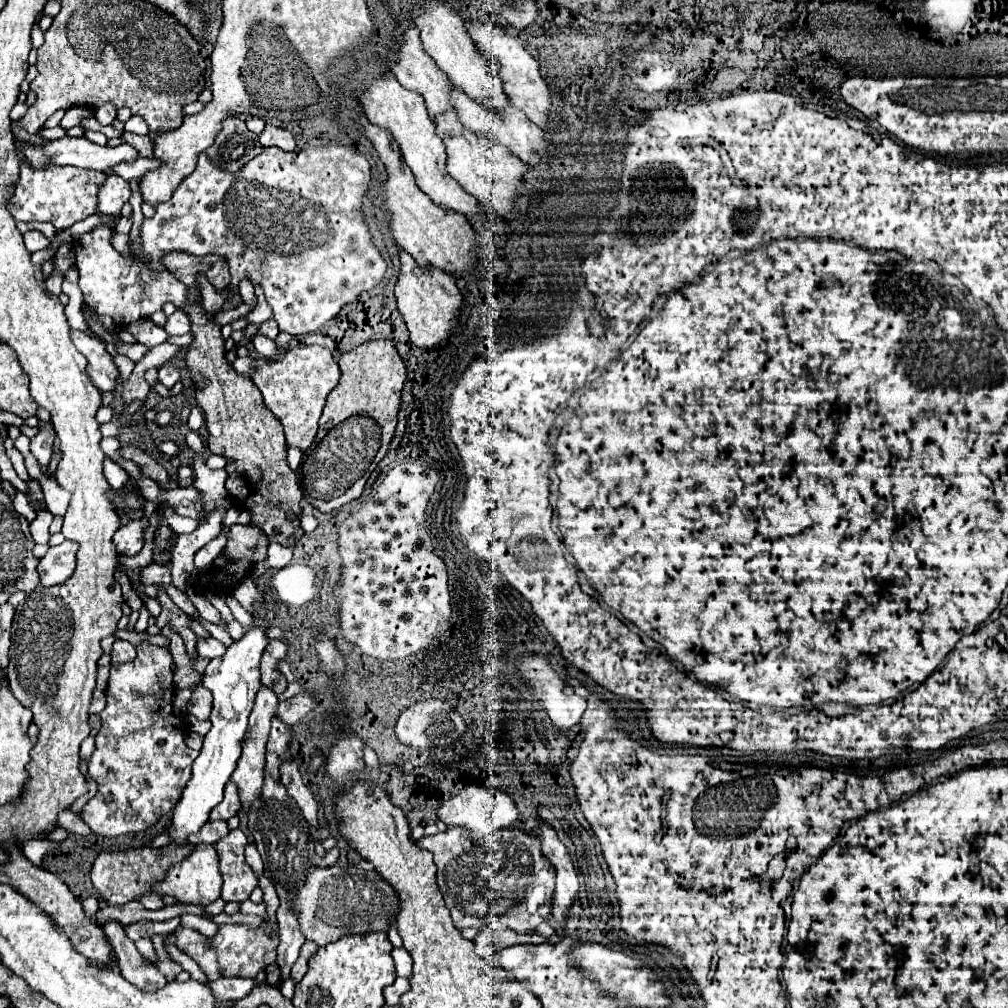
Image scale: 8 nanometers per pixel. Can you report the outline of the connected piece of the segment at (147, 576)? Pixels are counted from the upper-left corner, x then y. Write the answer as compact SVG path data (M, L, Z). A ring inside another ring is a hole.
M150 564L142 570L140 574L140 582L142 584L162 584L162 586L168 586L171 584L171 570L168 566L162 566L162 564Z

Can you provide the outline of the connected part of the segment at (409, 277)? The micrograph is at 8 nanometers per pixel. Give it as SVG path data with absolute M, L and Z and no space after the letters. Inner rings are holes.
M398 250L398 256L400 256L400 276L398 276L398 282L394 288L398 310L408 326L412 344L416 344L418 348L432 348L432 346L440 344L440 340L444 340L452 334L452 330L456 326L458 310L462 306L462 294L460 294L454 278L450 274L446 274L444 270L434 270L432 266L428 270L424 270L404 250Z

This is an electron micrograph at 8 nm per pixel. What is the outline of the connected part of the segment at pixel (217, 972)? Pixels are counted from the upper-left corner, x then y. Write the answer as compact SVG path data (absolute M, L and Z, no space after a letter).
M178 926L174 930L176 934L176 946L182 948L192 960L198 962L200 970L208 976L210 982L226 976L244 976L244 978L254 978L262 968L272 964L276 960L276 946L278 946L278 936L270 938L264 932L264 926L258 930L250 930L246 926L220 926L218 934L214 938L206 938L196 930Z

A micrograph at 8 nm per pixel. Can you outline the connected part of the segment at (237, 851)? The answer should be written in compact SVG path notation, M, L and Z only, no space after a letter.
M230 830L228 836L220 838L214 848L218 854L218 866L222 874L222 900L224 902L244 902L252 890L258 886L258 876L244 860L244 848L248 840L244 832Z

